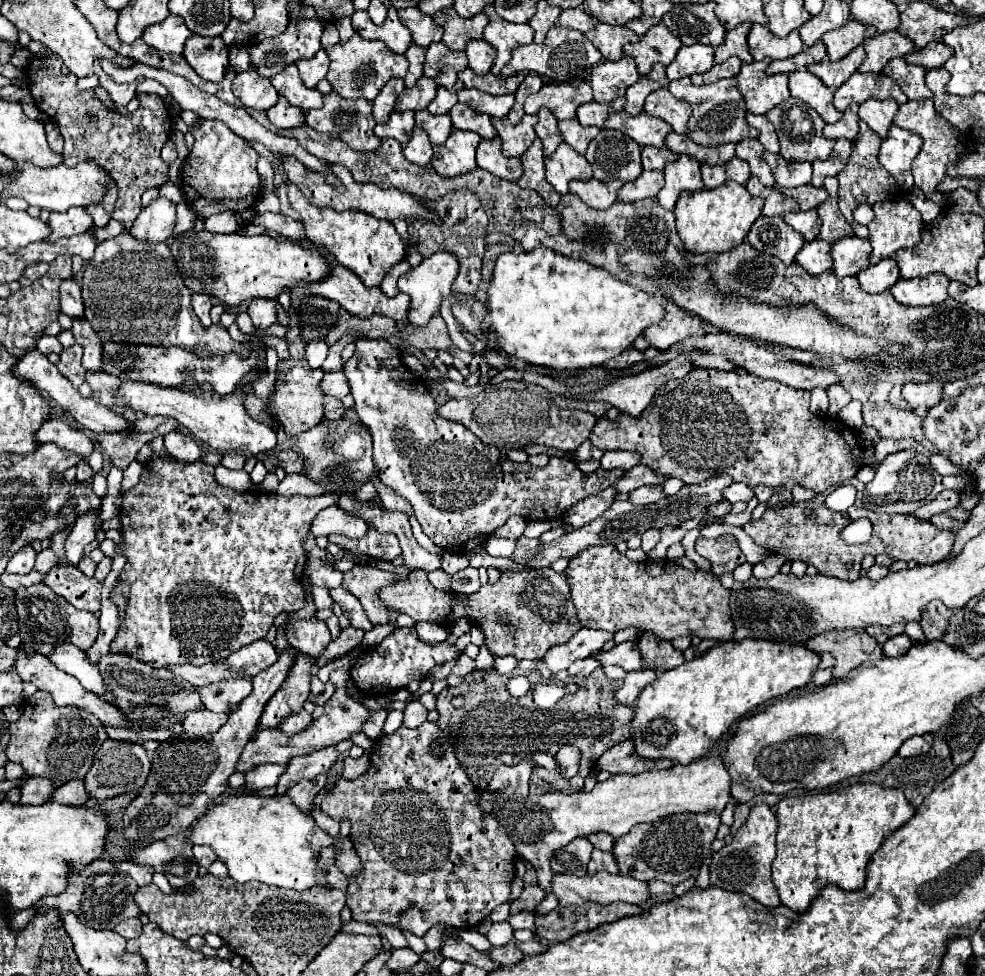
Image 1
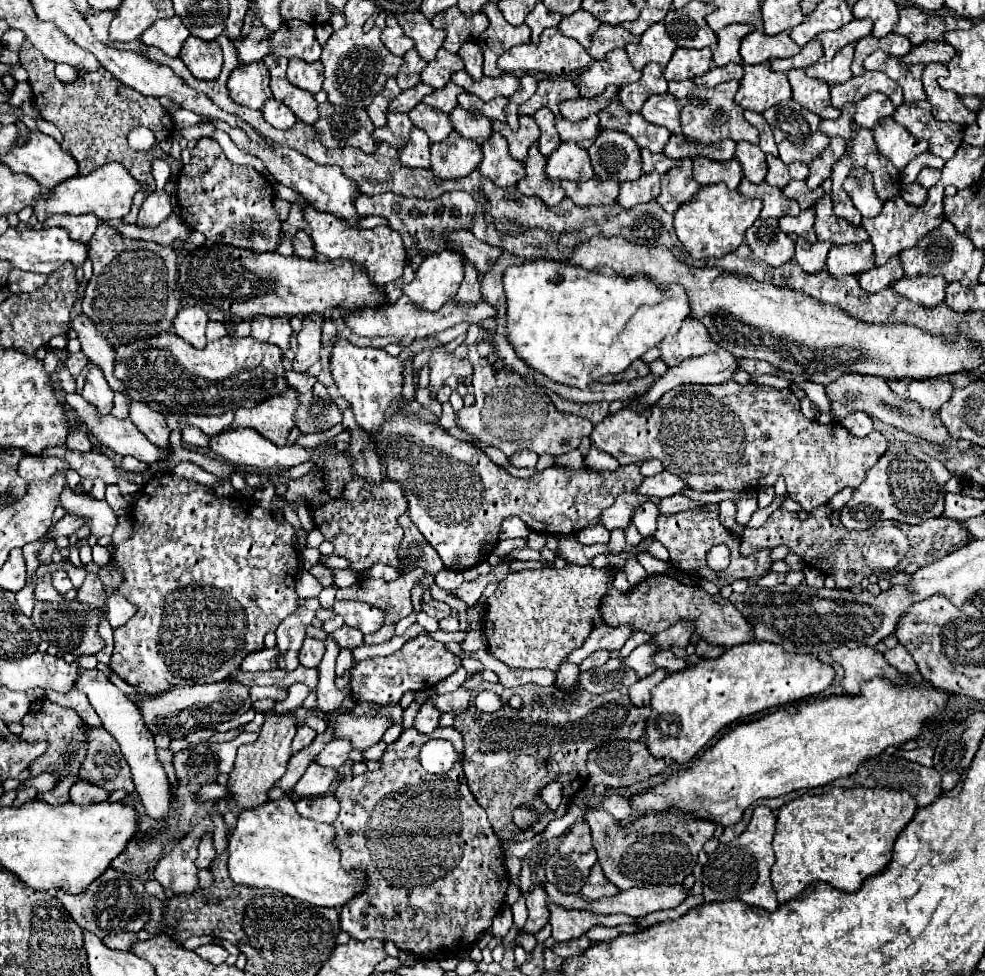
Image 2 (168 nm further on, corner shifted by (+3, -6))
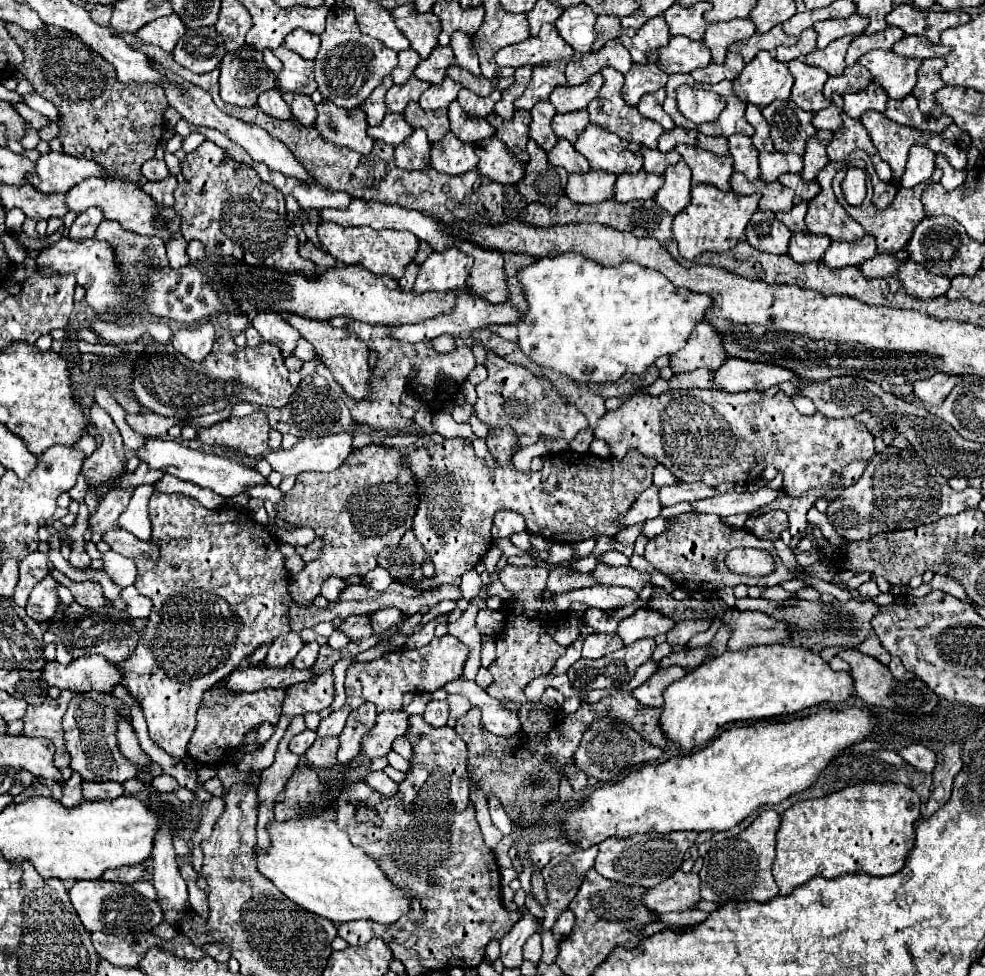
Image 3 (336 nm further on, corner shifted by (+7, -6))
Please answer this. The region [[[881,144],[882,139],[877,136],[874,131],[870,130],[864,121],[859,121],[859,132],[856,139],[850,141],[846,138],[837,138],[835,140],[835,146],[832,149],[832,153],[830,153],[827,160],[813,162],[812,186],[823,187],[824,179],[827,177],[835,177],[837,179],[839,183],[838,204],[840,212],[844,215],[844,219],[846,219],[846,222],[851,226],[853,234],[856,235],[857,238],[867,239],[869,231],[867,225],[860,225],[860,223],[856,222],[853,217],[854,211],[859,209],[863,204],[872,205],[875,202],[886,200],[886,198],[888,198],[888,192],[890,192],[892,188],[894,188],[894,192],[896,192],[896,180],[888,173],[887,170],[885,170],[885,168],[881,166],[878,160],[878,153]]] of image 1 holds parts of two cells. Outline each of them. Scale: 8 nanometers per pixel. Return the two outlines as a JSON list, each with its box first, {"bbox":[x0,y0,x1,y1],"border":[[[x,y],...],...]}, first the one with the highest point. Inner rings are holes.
[{"bbox":[835,121,896,239],"border":[[[859,121],[859,132],[856,139],[853,140],[853,149],[850,157],[844,166],[844,170],[840,171],[835,178],[839,183],[838,188],[838,204],[844,219],[853,229],[853,234],[857,238],[867,239],[869,231],[867,225],[860,225],[853,217],[854,211],[859,209],[863,204],[872,205],[875,202],[881,202],[888,198],[888,192],[894,188],[896,192],[896,180],[883,168],[878,160],[878,153],[882,139],[868,128],[864,121]]]},{"bbox":[812,138,853,187],"border":[[[837,138],[827,160],[813,162],[812,186],[823,187],[824,179],[835,177],[840,171],[844,170],[852,149],[853,141],[846,138]]]}]

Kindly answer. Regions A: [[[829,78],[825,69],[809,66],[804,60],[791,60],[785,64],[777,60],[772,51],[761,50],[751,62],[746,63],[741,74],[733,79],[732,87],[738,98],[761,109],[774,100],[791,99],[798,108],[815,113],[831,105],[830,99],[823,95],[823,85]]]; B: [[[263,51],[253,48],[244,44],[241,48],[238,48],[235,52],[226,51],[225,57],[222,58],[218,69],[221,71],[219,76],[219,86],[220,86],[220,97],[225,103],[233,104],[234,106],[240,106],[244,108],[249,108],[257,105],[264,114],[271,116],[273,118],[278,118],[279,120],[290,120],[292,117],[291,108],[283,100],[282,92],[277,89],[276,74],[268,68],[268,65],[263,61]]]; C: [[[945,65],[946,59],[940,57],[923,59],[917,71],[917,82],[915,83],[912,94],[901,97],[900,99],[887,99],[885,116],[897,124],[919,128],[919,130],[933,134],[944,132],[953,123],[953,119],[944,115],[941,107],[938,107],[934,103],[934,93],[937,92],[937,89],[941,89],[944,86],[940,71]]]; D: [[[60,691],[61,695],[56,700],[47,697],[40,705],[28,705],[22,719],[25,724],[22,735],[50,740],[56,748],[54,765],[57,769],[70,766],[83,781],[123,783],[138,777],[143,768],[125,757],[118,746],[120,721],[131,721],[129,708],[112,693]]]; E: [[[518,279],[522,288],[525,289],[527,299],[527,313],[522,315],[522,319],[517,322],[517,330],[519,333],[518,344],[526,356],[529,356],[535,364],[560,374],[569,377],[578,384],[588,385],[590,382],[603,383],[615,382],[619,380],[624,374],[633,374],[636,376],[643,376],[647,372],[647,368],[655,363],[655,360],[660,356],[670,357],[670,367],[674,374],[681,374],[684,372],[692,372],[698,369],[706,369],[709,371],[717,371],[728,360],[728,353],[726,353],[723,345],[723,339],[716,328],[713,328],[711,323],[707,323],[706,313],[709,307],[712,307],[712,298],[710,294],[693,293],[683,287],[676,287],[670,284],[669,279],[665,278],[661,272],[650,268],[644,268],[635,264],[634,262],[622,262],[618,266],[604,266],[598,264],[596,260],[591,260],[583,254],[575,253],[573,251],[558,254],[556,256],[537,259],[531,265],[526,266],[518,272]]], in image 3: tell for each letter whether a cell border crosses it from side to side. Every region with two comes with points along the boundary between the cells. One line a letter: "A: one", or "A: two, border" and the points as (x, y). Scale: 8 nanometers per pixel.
A: two, border (787, 64), (793, 78), (790, 98)
B: two, border (276, 88), (273, 87), (263, 91), (256, 99), (257, 104)
C: two, border (911, 95), (916, 99), (917, 106), (925, 113), (933, 116), (943, 115)
D: two, border (73, 692), (61, 719), (63, 742), (70, 765)
E: two, border (704, 320), (695, 326), (684, 346), (670, 357)

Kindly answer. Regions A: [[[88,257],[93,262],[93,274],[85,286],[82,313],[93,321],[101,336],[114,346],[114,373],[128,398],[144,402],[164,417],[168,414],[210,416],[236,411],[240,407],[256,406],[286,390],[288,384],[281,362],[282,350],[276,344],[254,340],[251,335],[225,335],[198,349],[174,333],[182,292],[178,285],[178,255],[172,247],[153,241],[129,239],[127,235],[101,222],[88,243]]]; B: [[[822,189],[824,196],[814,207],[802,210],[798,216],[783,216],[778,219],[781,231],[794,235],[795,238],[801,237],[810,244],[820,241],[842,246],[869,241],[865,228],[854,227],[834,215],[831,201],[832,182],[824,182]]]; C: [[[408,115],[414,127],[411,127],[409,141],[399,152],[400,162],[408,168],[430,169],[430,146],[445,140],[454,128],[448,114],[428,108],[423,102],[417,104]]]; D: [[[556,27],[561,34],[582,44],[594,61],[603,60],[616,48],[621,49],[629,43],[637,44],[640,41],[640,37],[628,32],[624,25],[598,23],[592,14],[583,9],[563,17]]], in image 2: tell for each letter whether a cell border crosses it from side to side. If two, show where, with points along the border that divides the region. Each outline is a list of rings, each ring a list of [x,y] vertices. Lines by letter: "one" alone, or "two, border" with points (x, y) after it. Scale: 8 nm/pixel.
A: two, border (172, 331), (163, 331), (146, 339), (134, 340), (114, 347)
B: two, border (814, 207), (813, 229), (818, 240)
C: two, border (414, 127), (418, 127), (428, 137), (431, 144)
D: two, border (600, 23), (589, 37), (589, 44), (586, 48)

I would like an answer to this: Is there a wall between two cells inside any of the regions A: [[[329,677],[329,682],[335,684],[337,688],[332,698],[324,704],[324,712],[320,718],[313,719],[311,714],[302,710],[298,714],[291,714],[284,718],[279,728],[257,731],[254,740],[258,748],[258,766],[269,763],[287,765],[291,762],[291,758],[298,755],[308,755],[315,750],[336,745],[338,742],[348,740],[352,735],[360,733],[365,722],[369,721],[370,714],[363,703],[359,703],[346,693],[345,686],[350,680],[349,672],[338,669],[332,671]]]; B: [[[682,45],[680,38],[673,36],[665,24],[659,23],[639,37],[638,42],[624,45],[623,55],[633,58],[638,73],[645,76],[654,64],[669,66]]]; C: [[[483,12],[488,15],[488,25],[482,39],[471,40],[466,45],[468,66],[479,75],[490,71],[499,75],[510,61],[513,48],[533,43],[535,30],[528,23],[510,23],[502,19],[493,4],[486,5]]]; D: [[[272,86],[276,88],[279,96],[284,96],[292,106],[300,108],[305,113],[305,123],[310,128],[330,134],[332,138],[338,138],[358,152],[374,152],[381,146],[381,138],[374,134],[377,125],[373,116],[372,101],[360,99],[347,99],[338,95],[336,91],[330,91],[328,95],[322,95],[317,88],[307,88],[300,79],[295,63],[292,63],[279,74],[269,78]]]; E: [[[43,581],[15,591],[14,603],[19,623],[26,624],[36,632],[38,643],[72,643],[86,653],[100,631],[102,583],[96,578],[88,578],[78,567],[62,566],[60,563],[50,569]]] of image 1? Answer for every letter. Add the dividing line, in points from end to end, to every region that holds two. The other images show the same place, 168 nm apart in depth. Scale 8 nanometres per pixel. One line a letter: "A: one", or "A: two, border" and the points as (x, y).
A: two, border (313, 719), (309, 726), (297, 733), (286, 734), (278, 728)
B: one
C: two, border (482, 39), (487, 41), (495, 50), (491, 70)
D: two, border (323, 95), (322, 104), (318, 108), (308, 109), (304, 112)
E: two, border (42, 583), (45, 583), (77, 609), (86, 609), (98, 615)

